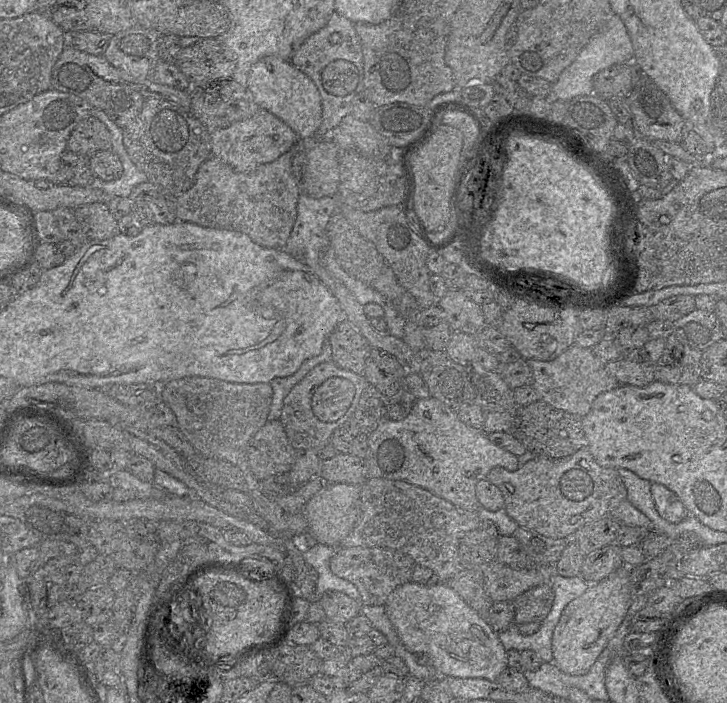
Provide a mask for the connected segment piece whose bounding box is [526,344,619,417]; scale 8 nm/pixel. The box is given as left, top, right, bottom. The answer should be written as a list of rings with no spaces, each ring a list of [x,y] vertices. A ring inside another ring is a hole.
[[[573,345],[552,361],[526,360],[533,374],[533,387],[539,401],[544,401],[571,415],[584,417],[591,409],[595,398],[619,385],[607,371],[607,363],[601,361],[593,348]]]

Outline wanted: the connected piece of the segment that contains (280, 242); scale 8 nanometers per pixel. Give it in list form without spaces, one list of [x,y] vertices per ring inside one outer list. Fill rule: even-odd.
[[[289,151],[249,173],[237,173],[210,156],[198,169],[192,187],[174,199],[178,221],[241,232],[264,248],[285,248],[297,218],[301,194],[300,181],[292,172],[292,160],[293,151]]]

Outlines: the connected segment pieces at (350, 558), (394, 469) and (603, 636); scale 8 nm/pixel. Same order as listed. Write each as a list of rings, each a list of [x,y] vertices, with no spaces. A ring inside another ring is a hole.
[[[339,547],[330,560],[330,569],[338,577],[348,580],[360,593],[362,605],[383,606],[392,592],[412,581],[415,560],[398,550],[382,547]]]
[[[434,397],[417,399],[410,413],[402,420],[384,418],[368,436],[366,462],[367,478],[383,478],[405,481],[421,487],[447,500],[460,510],[479,513],[483,507],[476,495],[476,485],[487,480],[489,472],[496,467],[516,471],[518,457],[491,442],[483,429],[474,429],[462,422],[453,409]]]
[[[623,565],[588,590],[563,610],[552,637],[553,663],[565,674],[588,673],[602,651],[614,637],[633,600],[630,592],[630,568]]]

